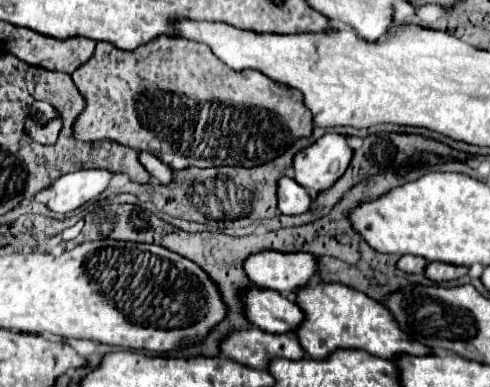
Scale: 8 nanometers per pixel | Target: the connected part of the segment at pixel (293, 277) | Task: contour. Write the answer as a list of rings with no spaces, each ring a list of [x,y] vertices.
[[[266,248],[244,260],[242,266],[252,284],[284,294],[296,292],[296,288],[310,282],[310,276],[316,274],[316,256],[304,252],[284,254]]]

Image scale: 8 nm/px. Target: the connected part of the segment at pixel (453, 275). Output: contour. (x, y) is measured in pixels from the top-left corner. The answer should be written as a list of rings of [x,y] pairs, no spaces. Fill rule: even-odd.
[[[428,262],[424,270],[426,278],[432,282],[448,282],[448,280],[458,280],[468,274],[468,268],[456,268],[454,264],[440,264],[440,262]]]

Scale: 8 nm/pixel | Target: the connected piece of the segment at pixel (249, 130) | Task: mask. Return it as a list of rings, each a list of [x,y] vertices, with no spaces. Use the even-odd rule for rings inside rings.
[[[156,36],[132,52],[116,48],[108,42],[98,42],[90,60],[72,72],[72,80],[86,100],[86,108],[72,124],[72,134],[76,140],[114,140],[138,152],[150,150],[172,170],[182,170],[188,166],[258,166],[282,154],[296,138],[310,136],[312,130],[312,116],[302,106],[300,92],[276,84],[256,70],[232,70],[222,64],[206,44],[192,40]]]

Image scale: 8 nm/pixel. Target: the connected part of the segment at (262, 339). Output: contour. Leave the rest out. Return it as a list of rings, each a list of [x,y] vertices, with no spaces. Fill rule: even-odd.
[[[254,326],[246,330],[232,330],[220,342],[220,352],[230,360],[260,370],[266,370],[268,360],[276,356],[290,360],[306,356],[294,334],[270,334]]]

